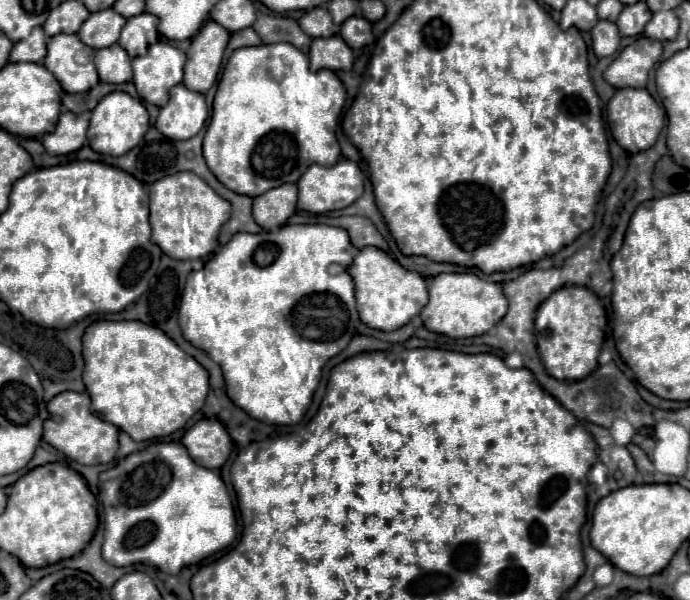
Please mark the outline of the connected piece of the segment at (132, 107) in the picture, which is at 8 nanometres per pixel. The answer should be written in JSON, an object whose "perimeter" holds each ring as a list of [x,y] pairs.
{"perimeter":[[[112,92],[112,94],[104,96],[98,102],[98,106],[92,110],[88,142],[90,142],[90,148],[100,154],[122,156],[140,144],[140,140],[144,138],[148,128],[150,128],[150,122],[148,122],[148,112],[146,112],[144,104],[126,92]]]}

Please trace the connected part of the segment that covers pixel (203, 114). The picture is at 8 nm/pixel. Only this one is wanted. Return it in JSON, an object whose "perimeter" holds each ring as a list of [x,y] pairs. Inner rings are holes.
{"perimeter":[[[178,84],[170,88],[168,96],[170,100],[164,108],[160,108],[156,128],[170,140],[188,140],[196,136],[208,118],[204,94]]]}

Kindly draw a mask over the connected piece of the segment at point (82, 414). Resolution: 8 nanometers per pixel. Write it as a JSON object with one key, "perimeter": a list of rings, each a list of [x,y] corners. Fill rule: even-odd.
{"perimeter":[[[62,392],[48,402],[48,420],[44,422],[44,440],[58,452],[80,464],[108,464],[118,452],[118,428],[100,420],[90,410],[90,396],[80,392]]]}

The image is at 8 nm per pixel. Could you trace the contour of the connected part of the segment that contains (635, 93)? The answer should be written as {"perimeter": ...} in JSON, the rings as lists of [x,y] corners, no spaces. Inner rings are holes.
{"perimeter":[[[622,88],[616,90],[612,100],[608,102],[608,126],[614,140],[630,154],[644,152],[654,146],[662,126],[664,126],[664,108],[656,104],[656,100],[648,94],[646,88]]]}

